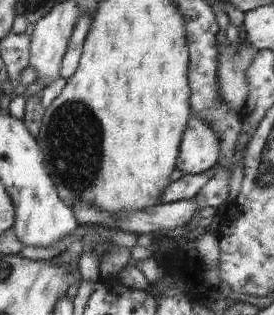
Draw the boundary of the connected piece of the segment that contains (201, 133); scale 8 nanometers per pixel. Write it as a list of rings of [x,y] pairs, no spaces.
[[[193,110],[179,148],[175,169],[185,175],[204,173],[220,160],[218,134]]]

